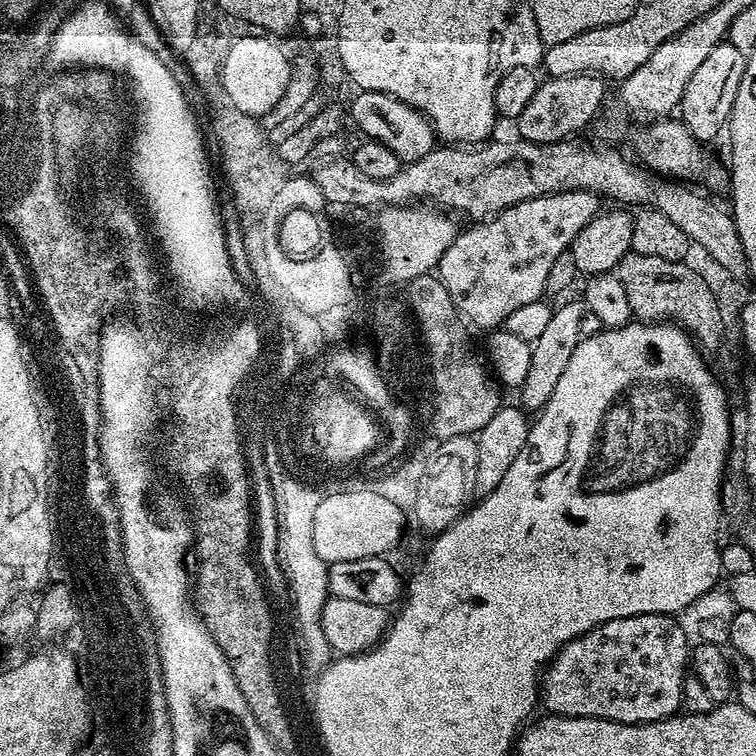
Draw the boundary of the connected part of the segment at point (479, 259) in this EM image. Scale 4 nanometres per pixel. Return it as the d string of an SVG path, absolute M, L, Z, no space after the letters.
M559 192L548 196L530 198L526 202L518 202L509 208L503 208L486 220L473 223L472 228L457 231L450 242L446 254L442 254L438 265L438 279L446 286L454 306L469 325L477 324L485 330L499 329L518 306L526 306L526 302L534 302L545 295L548 287L550 266L563 252L572 247L572 239L601 211L601 197L592 192Z

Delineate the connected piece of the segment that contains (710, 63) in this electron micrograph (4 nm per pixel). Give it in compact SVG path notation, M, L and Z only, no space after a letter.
M725 42L714 46L702 66L694 70L680 99L678 116L696 140L709 142L719 132L721 135L725 131L728 119L732 117L734 98L738 98L738 86L742 86L742 74L747 65L748 57L745 52L738 50L735 42Z

